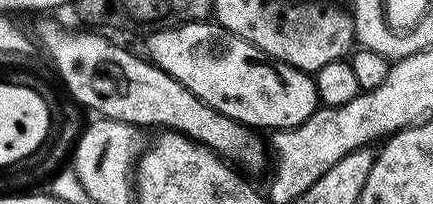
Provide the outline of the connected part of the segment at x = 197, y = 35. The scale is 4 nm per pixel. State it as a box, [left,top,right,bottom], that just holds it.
[145,21,317,129]

